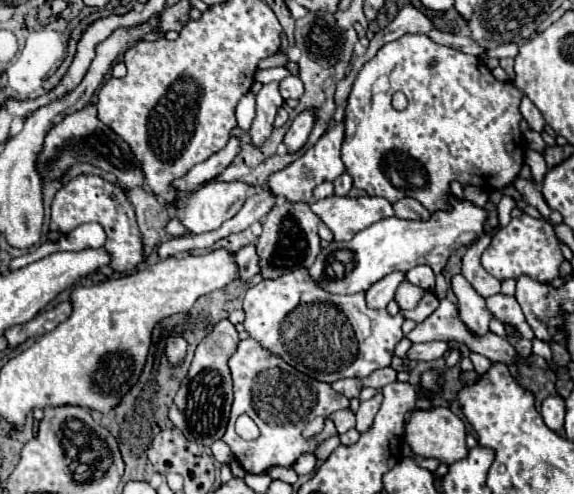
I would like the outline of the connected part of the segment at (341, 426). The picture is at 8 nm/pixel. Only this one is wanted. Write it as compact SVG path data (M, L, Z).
M348 407L348 409L340 409L340 411L334 411L332 417L330 417L338 429L338 433L346 433L348 429L354 427L354 411Z

